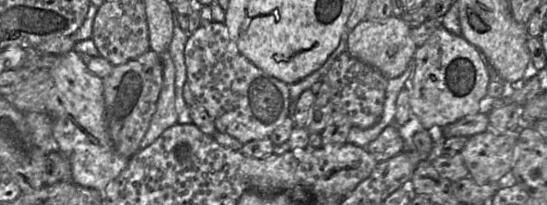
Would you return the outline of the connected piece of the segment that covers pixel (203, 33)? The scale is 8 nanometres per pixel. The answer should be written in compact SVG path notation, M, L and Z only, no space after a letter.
M224 23L200 26L188 37L184 55L191 92L196 102L205 108L217 131L245 144L269 138L288 116L288 85L250 62L231 40Z

